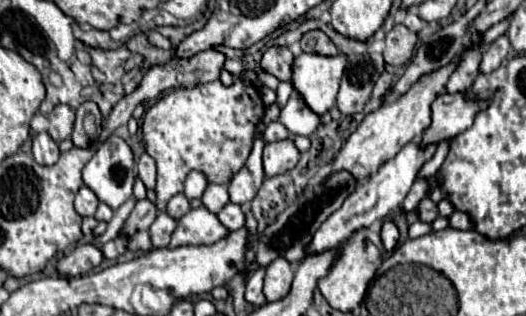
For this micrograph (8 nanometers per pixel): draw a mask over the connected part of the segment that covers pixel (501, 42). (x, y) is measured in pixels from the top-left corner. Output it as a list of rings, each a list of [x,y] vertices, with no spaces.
[[[506,36],[498,38],[496,42],[492,42],[492,44],[488,46],[486,54],[482,54],[482,62],[480,62],[478,70],[480,70],[482,74],[488,74],[488,72],[496,70],[496,68],[502,64],[504,56],[508,54],[508,50],[510,50],[510,42],[508,42],[508,38],[506,38]]]

